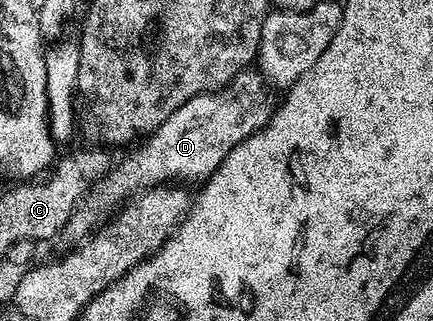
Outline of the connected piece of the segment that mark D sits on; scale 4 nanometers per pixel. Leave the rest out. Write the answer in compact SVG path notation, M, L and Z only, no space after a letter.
M244 70L219 91L202 92L199 96L189 98L181 110L173 110L173 114L169 114L169 118L165 118L165 122L161 122L161 126L138 145L140 148L136 152L125 157L120 164L118 161L87 193L69 222L65 222L62 239L67 239L71 246L82 244L128 197L138 196L148 188L187 182L183 180L206 181L229 154L229 150L267 125L277 107L276 97L271 97L267 91L268 85L258 71Z

